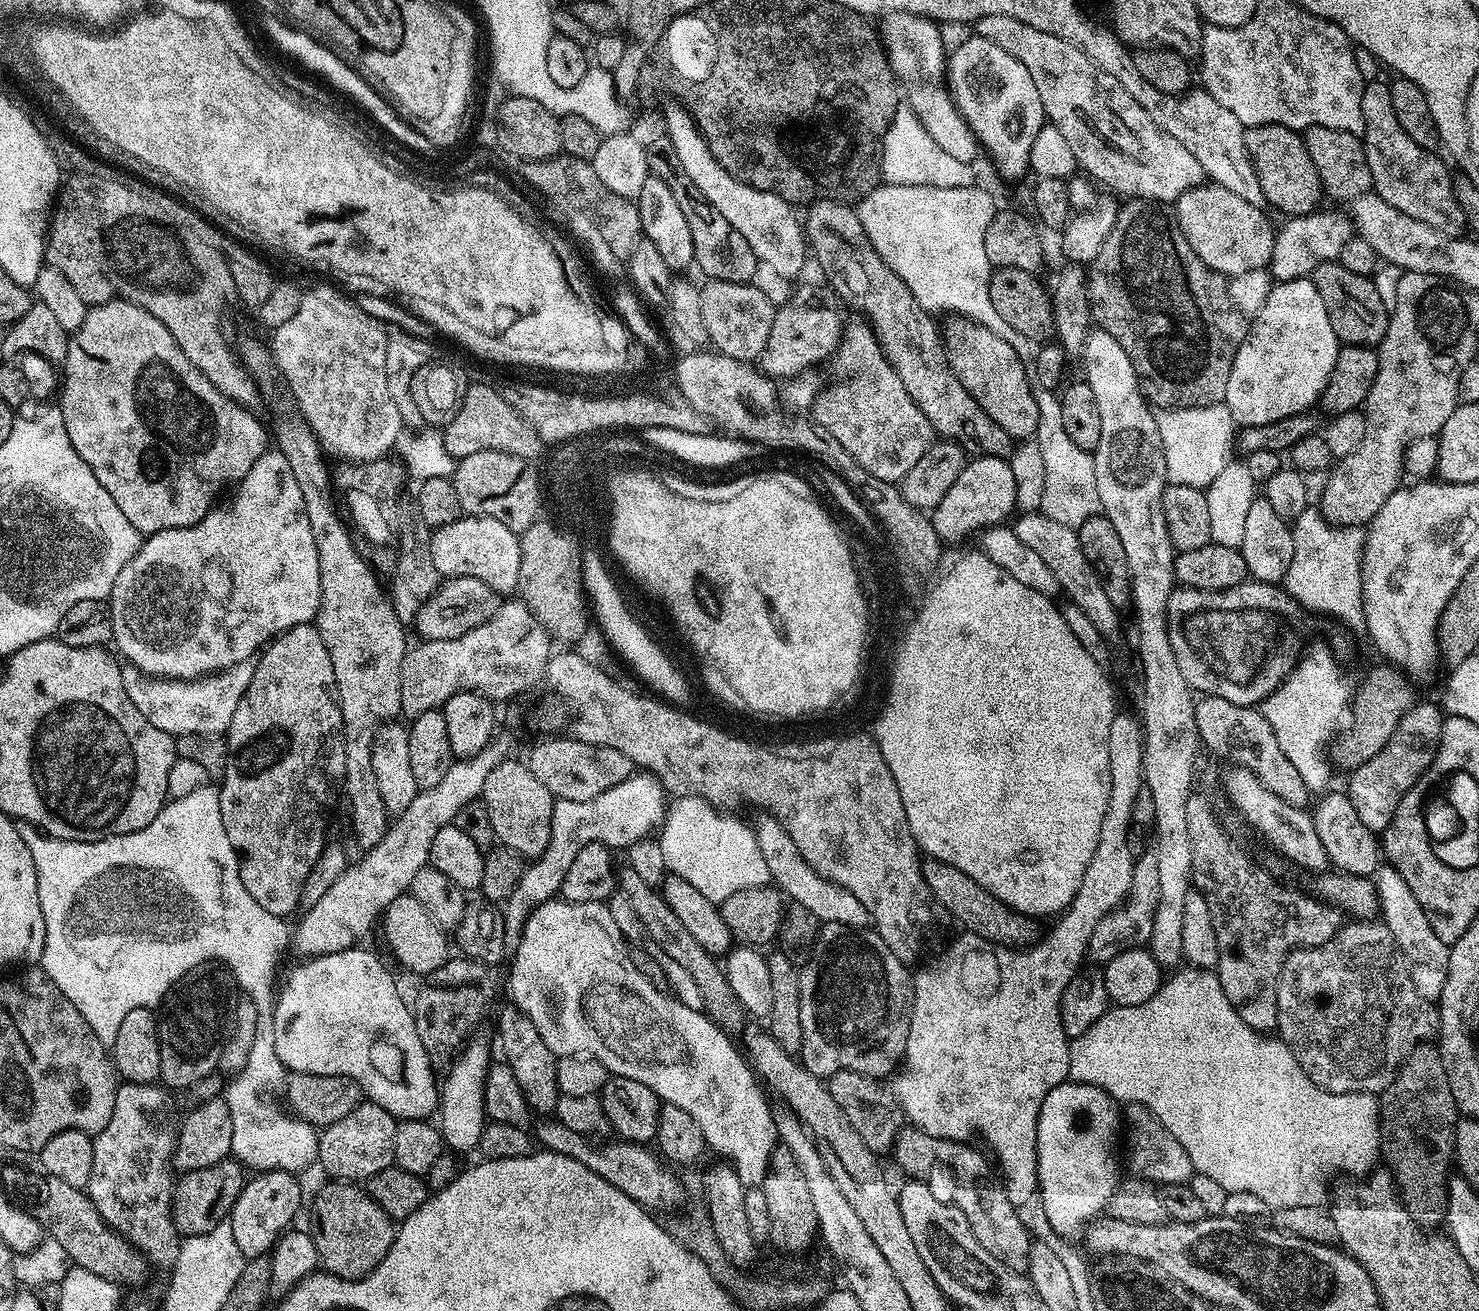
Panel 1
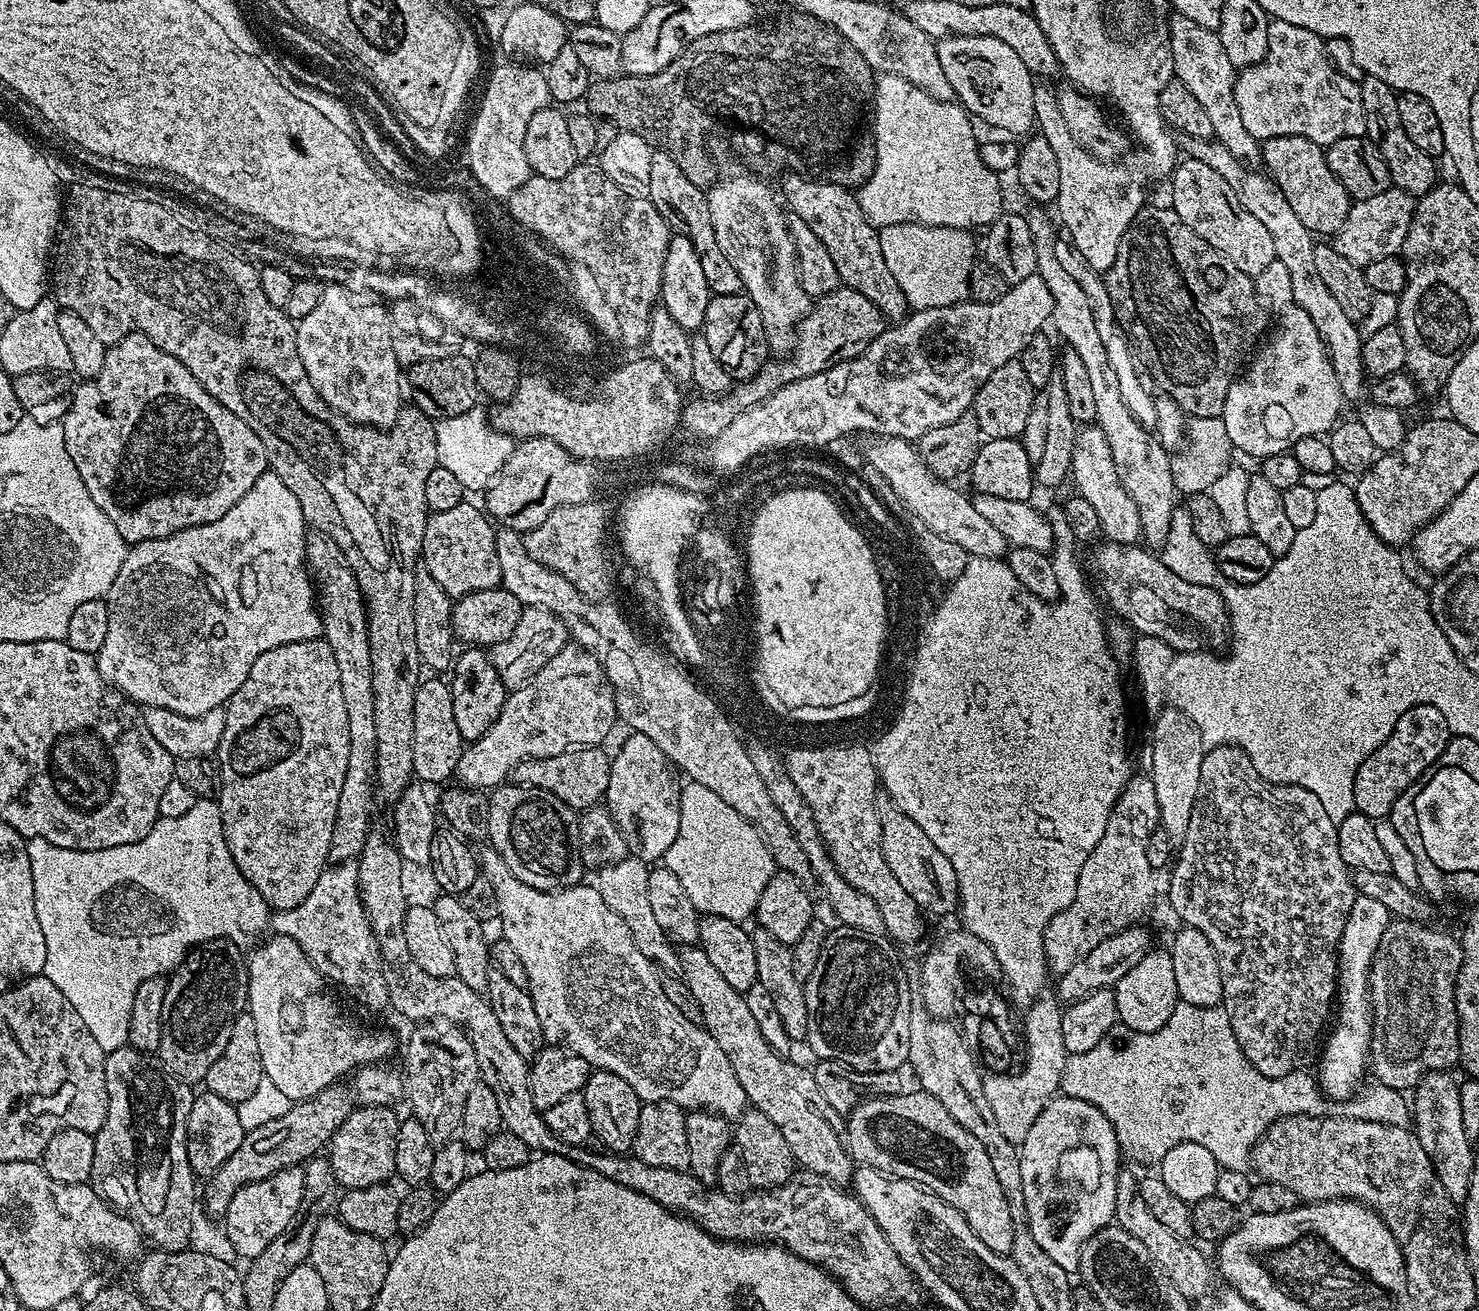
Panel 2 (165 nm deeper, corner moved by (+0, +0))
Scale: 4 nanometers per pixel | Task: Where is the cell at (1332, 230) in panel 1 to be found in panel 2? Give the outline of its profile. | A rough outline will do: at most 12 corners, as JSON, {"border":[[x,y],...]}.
{"border":[[1395,186],[1355,201],[1334,237],[1363,269],[1404,251],[1416,203]]}

